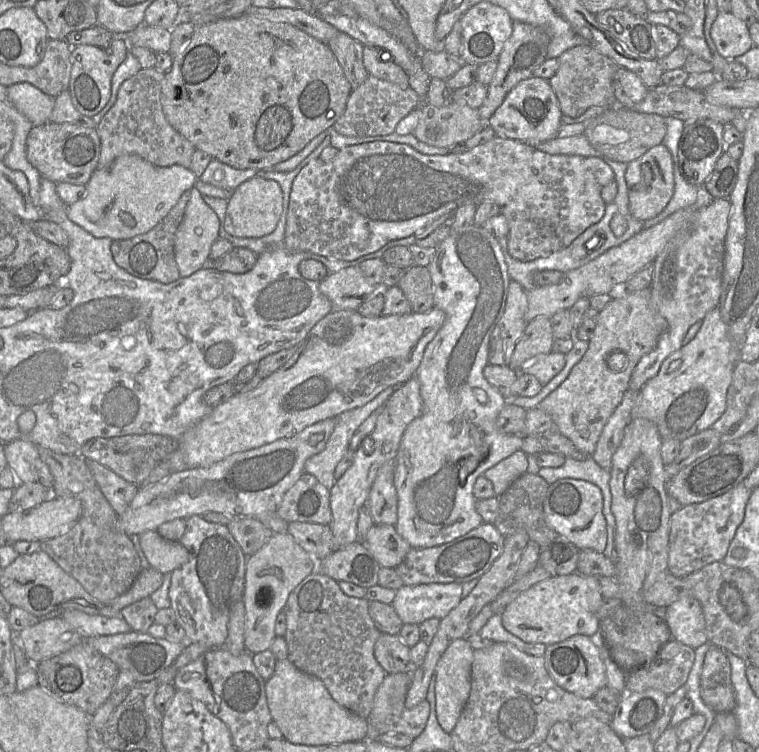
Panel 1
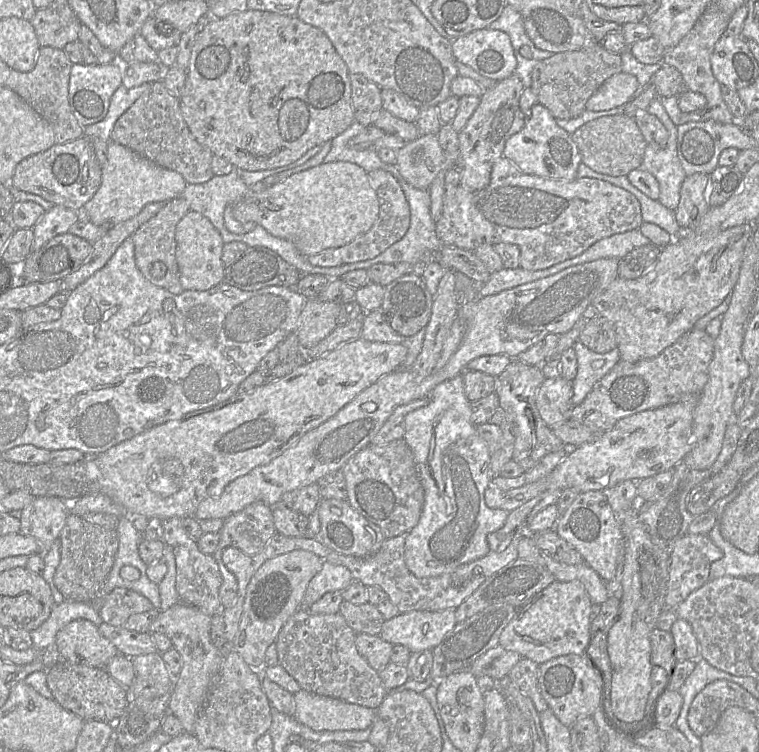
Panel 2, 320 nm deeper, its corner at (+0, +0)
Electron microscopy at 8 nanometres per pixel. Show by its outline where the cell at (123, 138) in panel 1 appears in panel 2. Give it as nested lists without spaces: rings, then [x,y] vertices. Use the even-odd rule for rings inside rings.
[[[162,80],[155,81],[115,122],[110,139],[119,143],[153,163],[181,174],[187,184],[207,182],[214,175],[211,170],[213,154],[198,143],[185,123],[180,110],[179,99],[166,89]]]

